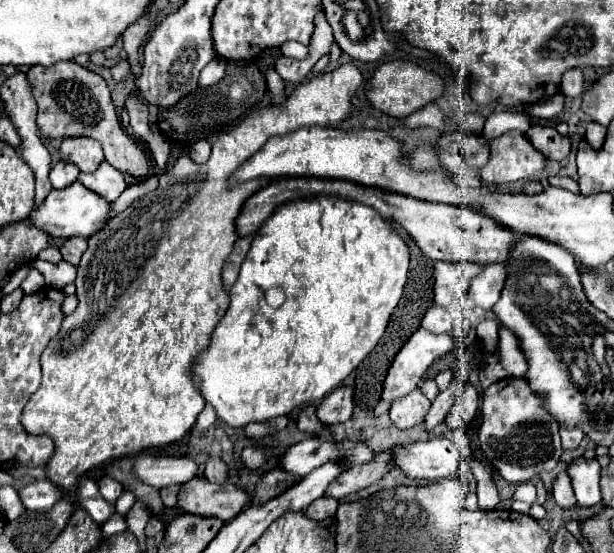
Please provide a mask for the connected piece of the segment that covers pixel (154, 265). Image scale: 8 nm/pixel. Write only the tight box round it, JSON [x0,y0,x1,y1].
[22,64,364,490]

